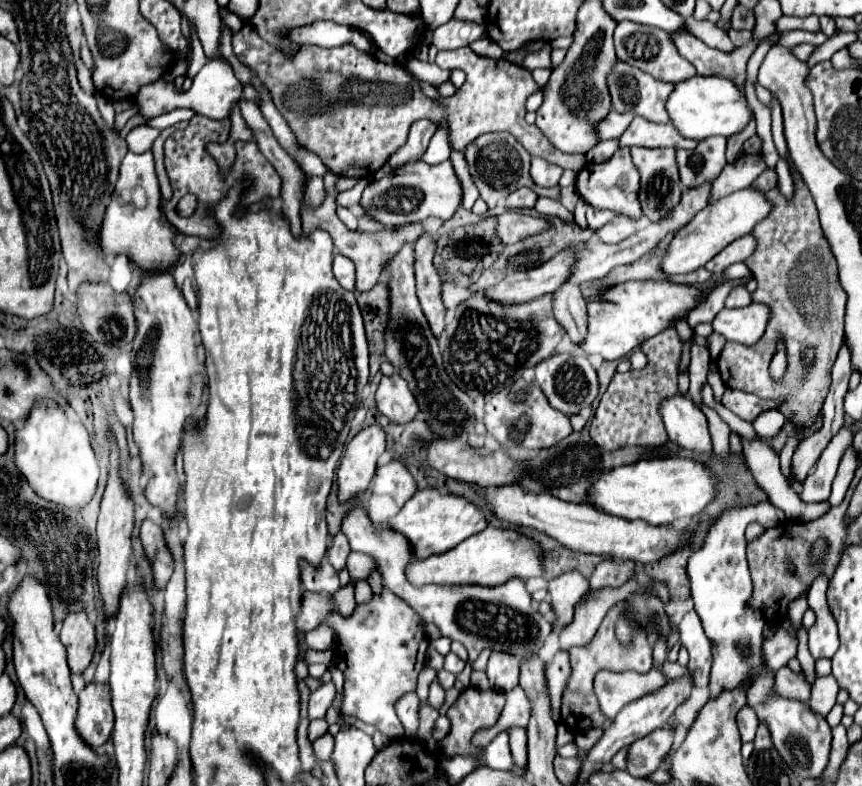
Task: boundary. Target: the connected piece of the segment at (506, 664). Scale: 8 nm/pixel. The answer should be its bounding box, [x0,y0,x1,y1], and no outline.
[487,653,519,693]

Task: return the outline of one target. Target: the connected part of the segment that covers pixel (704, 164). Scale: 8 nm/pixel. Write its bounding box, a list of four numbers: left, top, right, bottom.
[677,137,725,189]

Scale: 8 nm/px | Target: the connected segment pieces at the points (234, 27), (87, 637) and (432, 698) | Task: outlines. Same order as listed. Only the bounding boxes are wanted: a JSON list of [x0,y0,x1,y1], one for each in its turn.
[[220,7,244,34],[59,613,97,673],[429,679,445,709]]

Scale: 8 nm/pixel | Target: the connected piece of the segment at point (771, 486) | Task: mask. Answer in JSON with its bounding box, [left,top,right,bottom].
[741,439,831,521]

